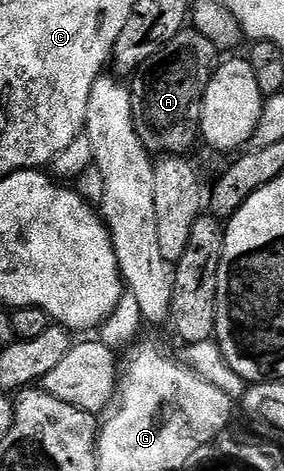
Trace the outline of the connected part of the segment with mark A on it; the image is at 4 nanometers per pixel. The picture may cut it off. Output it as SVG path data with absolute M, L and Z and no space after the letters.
M192 27L181 30L175 39L171 39L147 63L137 70L131 81L133 91L133 118L135 131L145 148L153 155L185 155L196 141L199 141L199 126L203 111L203 95L207 83L211 83L213 72L219 64L219 50L204 35Z

